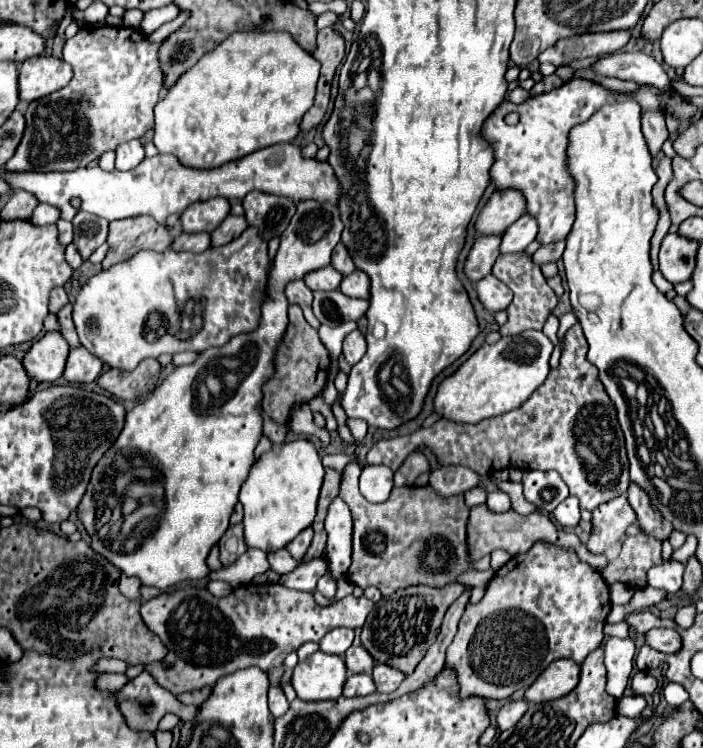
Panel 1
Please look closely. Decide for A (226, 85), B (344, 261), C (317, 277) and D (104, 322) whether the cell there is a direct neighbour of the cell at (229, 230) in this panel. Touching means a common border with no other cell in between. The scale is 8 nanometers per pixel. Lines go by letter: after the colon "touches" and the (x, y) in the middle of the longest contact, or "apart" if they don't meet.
A: apart
B: apart
C: apart
D: touches (230, 240)

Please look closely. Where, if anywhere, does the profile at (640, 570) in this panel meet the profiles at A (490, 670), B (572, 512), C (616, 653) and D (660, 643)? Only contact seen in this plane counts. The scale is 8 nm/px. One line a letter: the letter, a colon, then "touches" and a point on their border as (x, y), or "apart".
A: touches (603, 579)
B: apart
C: apart
D: apart

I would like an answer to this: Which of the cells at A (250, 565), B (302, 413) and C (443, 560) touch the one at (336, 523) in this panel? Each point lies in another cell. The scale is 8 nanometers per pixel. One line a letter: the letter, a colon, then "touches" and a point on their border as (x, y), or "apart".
A: apart
B: apart
C: touches (352, 532)

